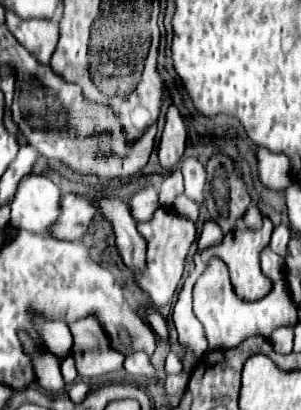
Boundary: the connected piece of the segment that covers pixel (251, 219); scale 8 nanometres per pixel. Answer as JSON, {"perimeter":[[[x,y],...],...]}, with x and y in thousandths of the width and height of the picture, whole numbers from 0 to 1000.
{"perimeter":[[[831,500],[807,527],[807,537],[821,546],[824,556],[854,556],[870,546],[867,517],[850,502]]]}

